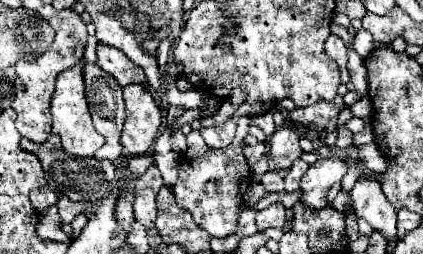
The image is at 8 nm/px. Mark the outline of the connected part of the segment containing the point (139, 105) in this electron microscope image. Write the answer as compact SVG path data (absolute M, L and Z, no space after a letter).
M128 84L124 88L126 120L122 128L122 146L128 156L142 156L152 152L152 144L162 126L162 114L152 94L142 84Z

